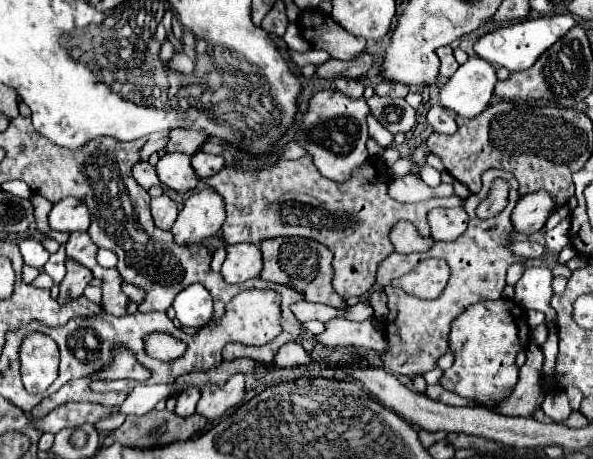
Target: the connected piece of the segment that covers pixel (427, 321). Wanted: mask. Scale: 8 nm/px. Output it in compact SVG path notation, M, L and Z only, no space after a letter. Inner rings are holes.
M485 170L483 172L483 188L469 196L465 200L465 212L469 214L471 222L469 228L455 240L455 242L435 242L431 250L427 252L419 252L419 254L397 254L393 252L387 260L381 262L379 272L377 272L377 284L383 286L387 298L389 298L389 318L387 318L387 338L389 338L389 350L385 354L381 354L381 360L385 362L385 366L393 372L393 374L425 374L429 370L433 370L437 366L437 360L449 350L447 344L447 336L449 336L449 326L455 320L455 316L459 316L459 312L463 312L465 308L469 308L471 304L479 302L479 300L495 300L503 296L503 288L505 288L505 274L507 268L511 264L525 264L527 258L523 256L515 256L511 252L511 236L515 234L513 222L511 222L511 212L515 208L519 200L519 184L515 180L515 176L511 172L505 170ZM495 178L505 178L511 184L511 192L509 192L509 204L507 208L489 220L481 220L475 214L477 204L487 196L491 184ZM427 258L443 258L449 268L451 268L451 276L449 282L445 286L445 290L441 292L441 296L437 296L435 300L423 300L417 296L407 296L407 292L393 288L391 280L393 278L401 278L405 274L409 274L421 260Z

